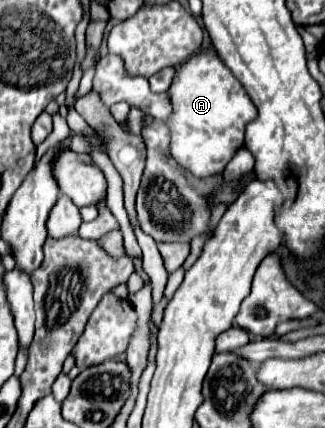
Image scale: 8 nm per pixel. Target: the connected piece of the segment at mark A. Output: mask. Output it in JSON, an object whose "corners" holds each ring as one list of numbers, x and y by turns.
{"corners":[[202,49,186,65,176,67,168,93,174,107,172,119,168,121,172,131,170,155,196,177,224,171,244,141,244,127,256,117,256,107,242,83,228,71,214,49]]}

